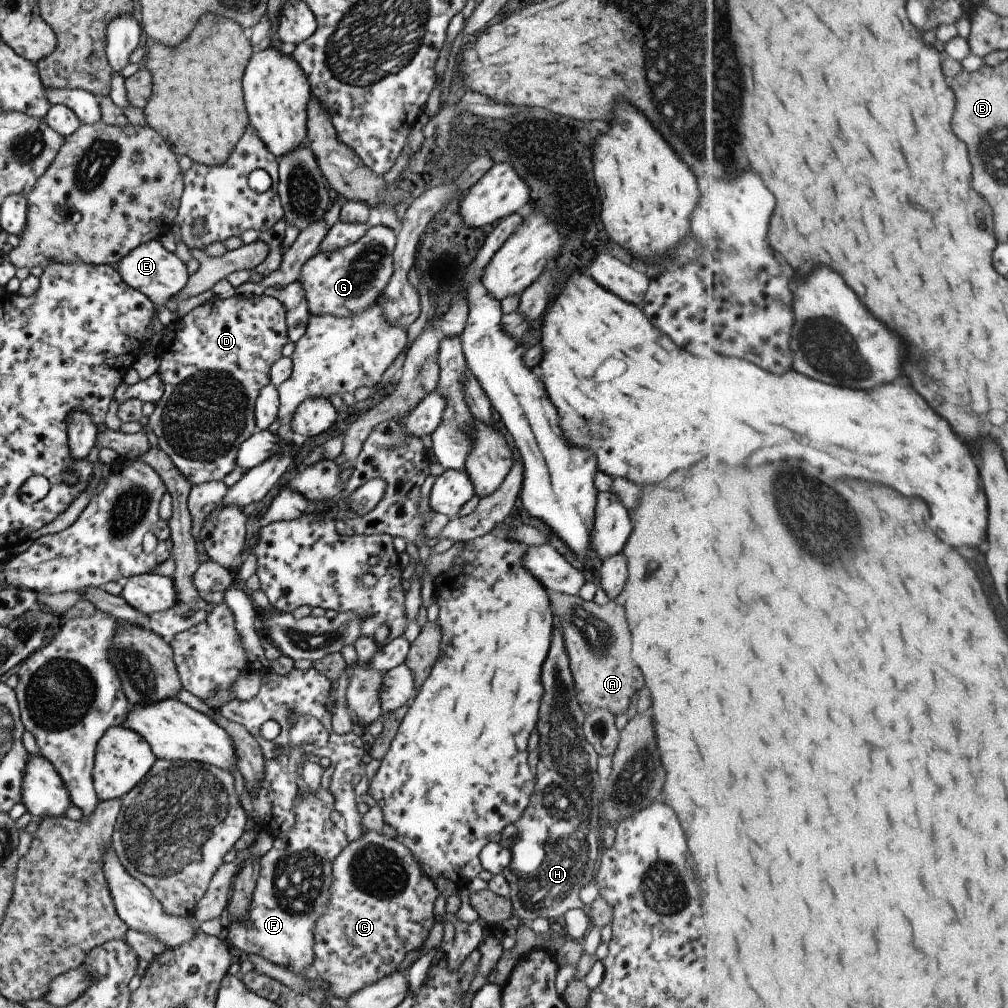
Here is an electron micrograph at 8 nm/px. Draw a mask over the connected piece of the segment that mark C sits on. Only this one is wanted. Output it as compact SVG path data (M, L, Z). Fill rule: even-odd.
M364 831L357 840L348 842L345 848L333 859L331 866L331 884L329 884L329 898L327 898L327 904L325 904L325 912L313 924L313 962L311 962L311 969L315 977L321 980L323 984L327 984L329 994L335 996L335 998L347 1000L353 992L361 990L363 986L369 986L372 982L381 980L385 975L397 971L405 955L415 951L423 944L437 920L433 915L433 901L437 898L438 891L435 882L423 874L421 866L415 862L411 852L401 842L395 839L386 839L383 834L375 831Z

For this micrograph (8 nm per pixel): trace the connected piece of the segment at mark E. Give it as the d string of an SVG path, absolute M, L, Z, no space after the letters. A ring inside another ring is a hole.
M158 239L149 240L136 246L131 252L125 254L114 267L119 278L127 286L138 290L149 298L156 313L164 308L164 304L169 298L186 285L189 278L185 264L174 253L163 248Z

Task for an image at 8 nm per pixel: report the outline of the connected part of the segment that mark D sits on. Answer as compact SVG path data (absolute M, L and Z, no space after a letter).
M234 294L228 298L218 298L213 296L201 305L190 310L186 315L177 317L172 323L162 329L162 342L156 351L159 360L159 368L156 370L159 380L163 382L163 394L154 404L154 410L148 416L147 428L157 437L158 447L169 457L173 466L181 473L181 476L190 482L191 485L197 485L209 481L221 481L231 470L235 468L235 456L241 446L250 434L256 430L254 420L254 404L259 390L262 386L267 386L269 380L269 368L273 362L277 362L282 357L281 348L287 344L287 326L285 324L285 309L279 300L275 300L267 294L254 295L247 298L243 295Z

